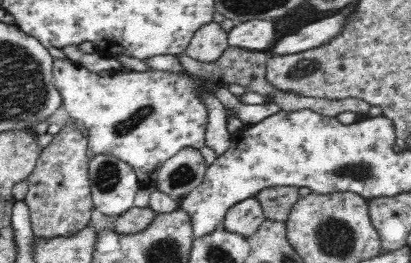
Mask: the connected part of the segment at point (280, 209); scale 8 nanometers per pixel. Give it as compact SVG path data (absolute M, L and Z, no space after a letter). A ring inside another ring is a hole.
M281 186L265 188L255 198L262 205L267 220L286 222L293 205L301 197L298 187Z

